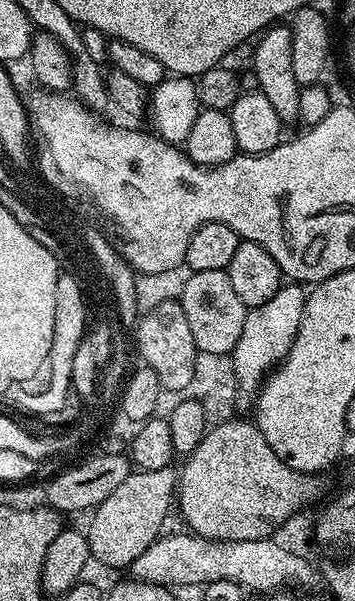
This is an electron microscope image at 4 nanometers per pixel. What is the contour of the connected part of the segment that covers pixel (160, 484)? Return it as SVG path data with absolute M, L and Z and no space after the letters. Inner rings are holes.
M171 465L158 470L131 471L112 495L94 508L85 536L95 563L127 569L145 548L155 542L176 498L177 475L177 469Z

